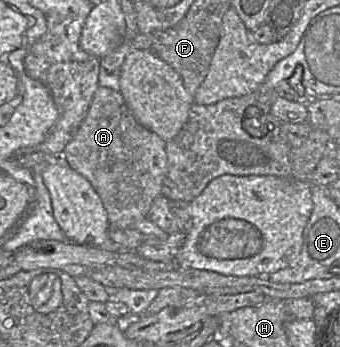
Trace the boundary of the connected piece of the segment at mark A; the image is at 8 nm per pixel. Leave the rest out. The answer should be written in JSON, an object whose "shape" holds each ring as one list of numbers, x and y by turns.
{"shape":[[98,86,87,115,73,139,66,145,61,158,76,172,84,176,100,196,111,227,126,229,145,218,153,201,162,195,162,184,167,174,166,141,140,125,117,89]]}

